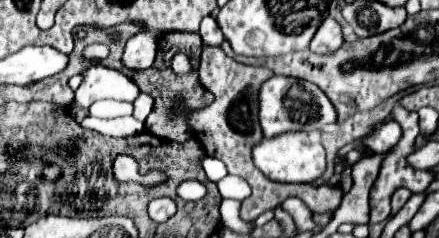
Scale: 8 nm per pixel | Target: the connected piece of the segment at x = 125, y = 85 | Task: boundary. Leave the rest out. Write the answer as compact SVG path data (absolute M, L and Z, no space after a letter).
M92 63L84 73L82 95L88 99L116 99L132 103L140 95L140 89L124 73Z

